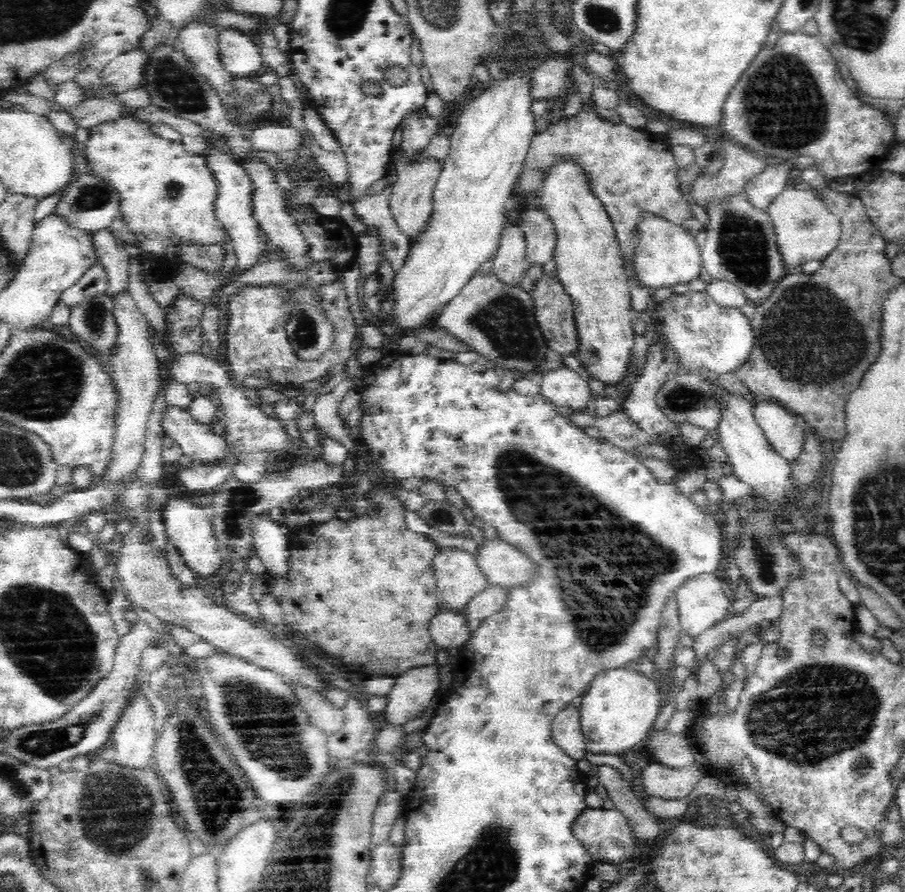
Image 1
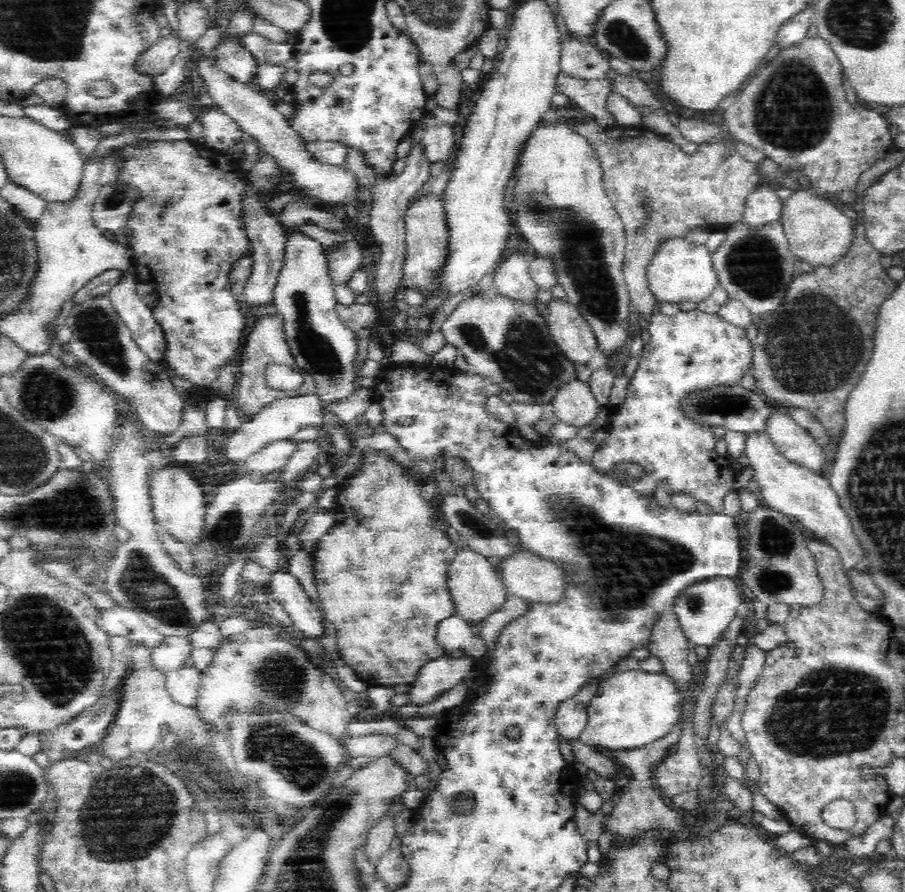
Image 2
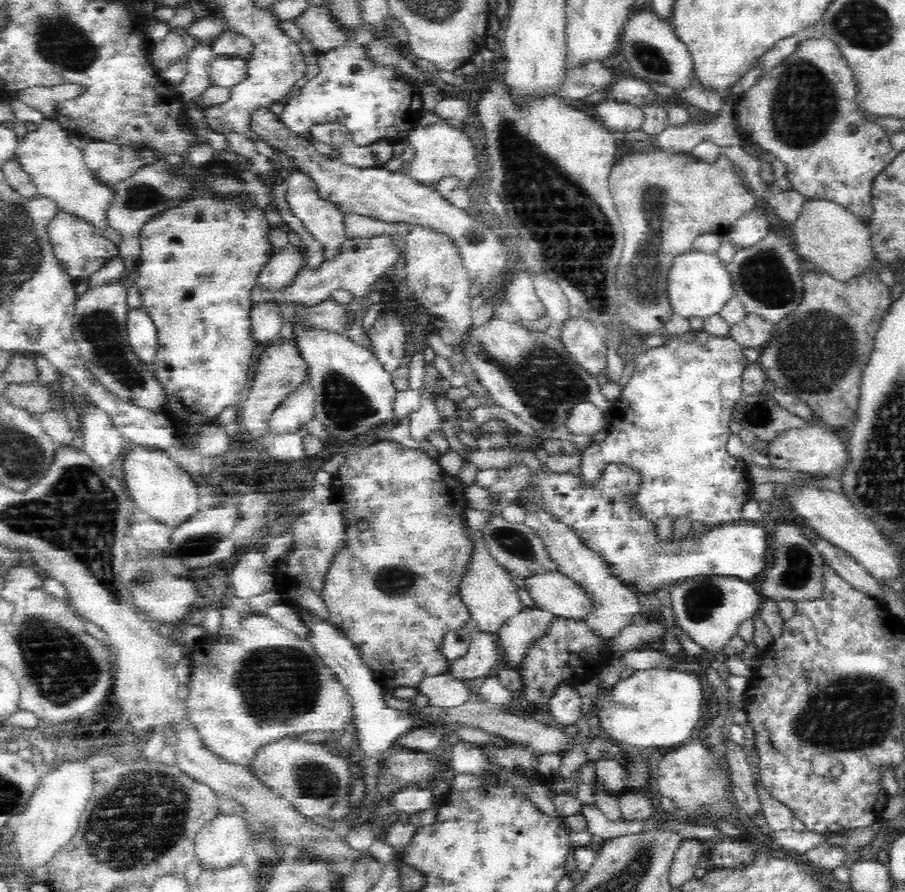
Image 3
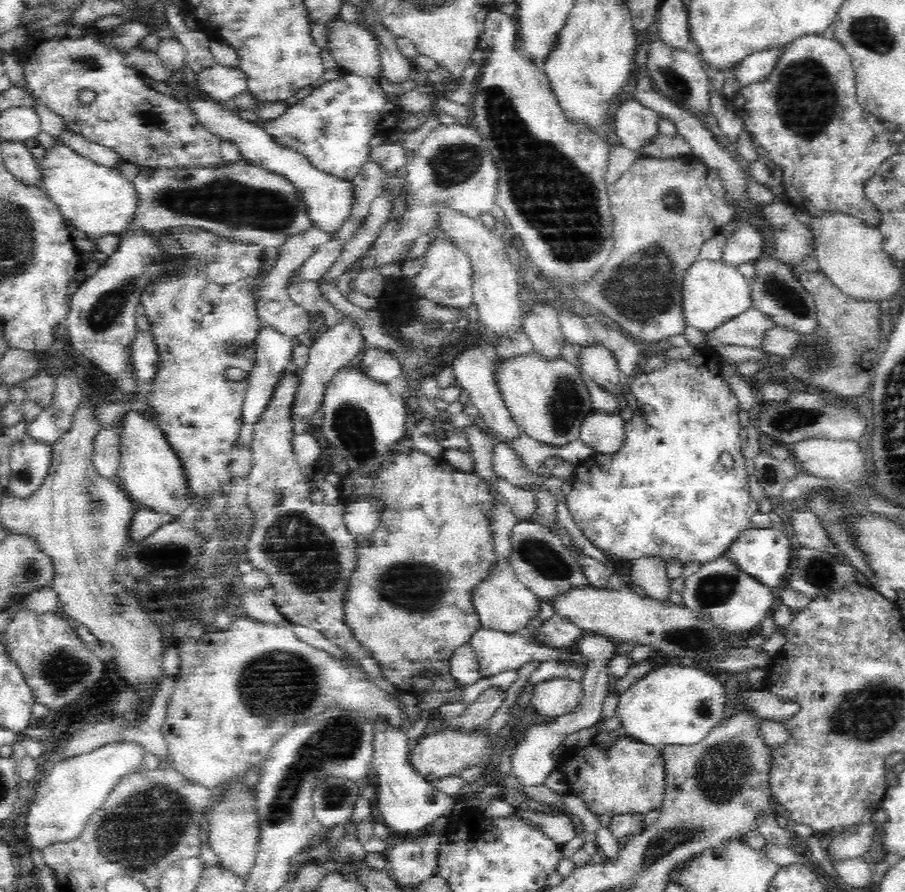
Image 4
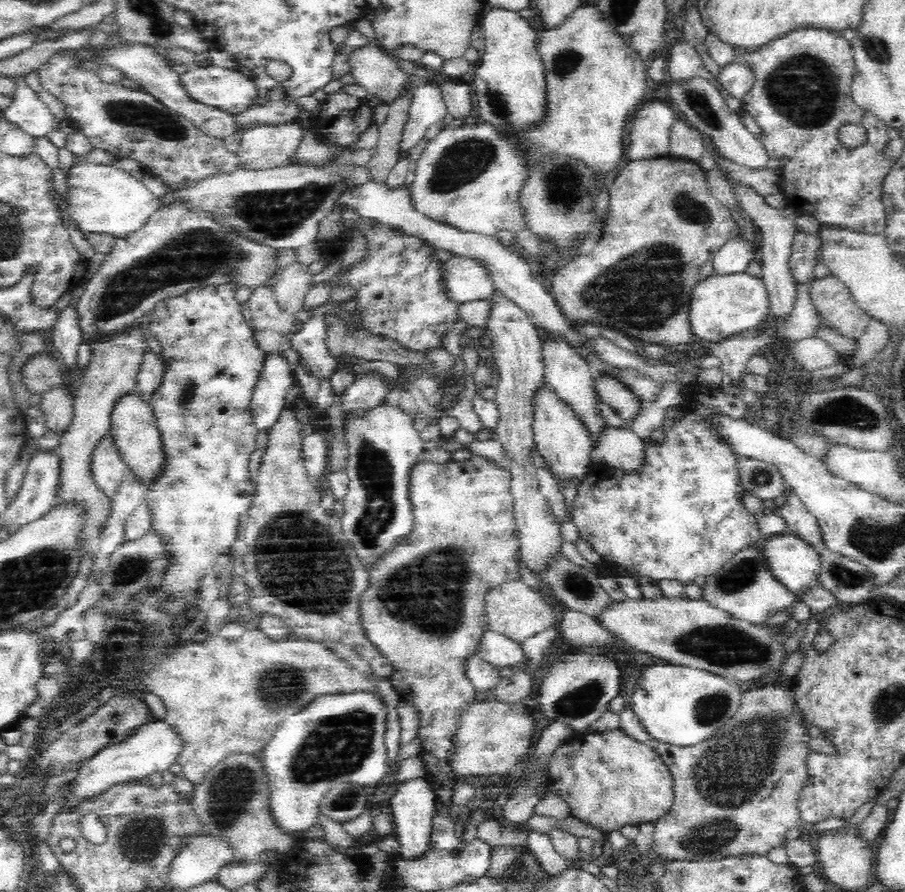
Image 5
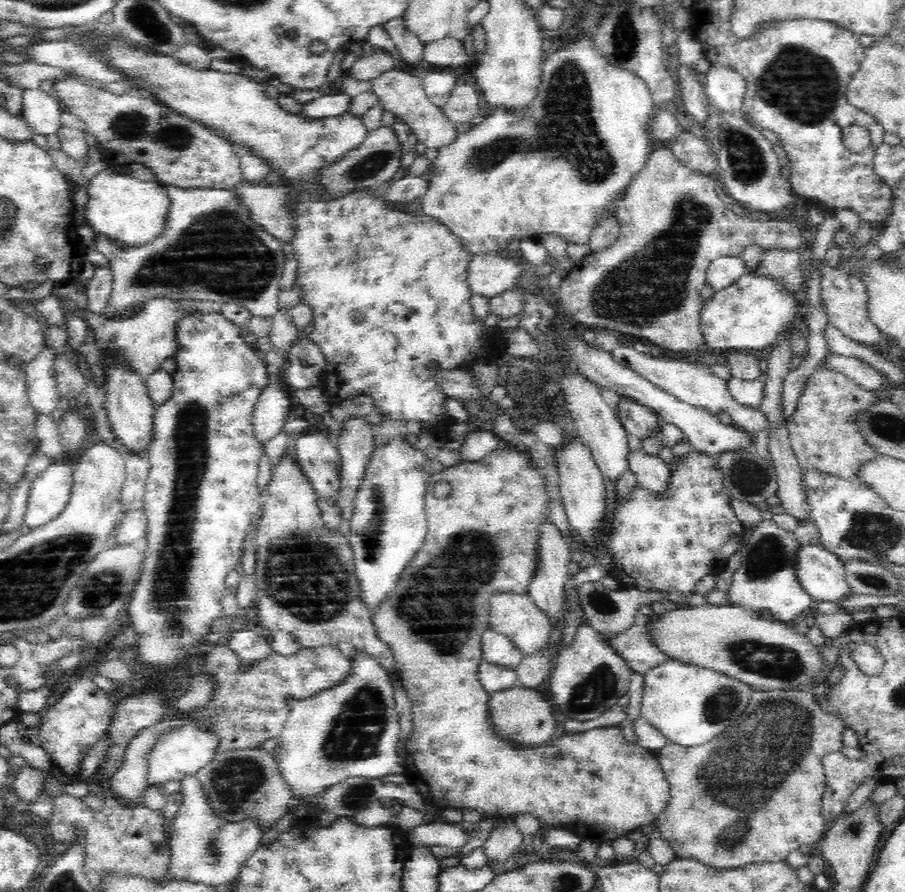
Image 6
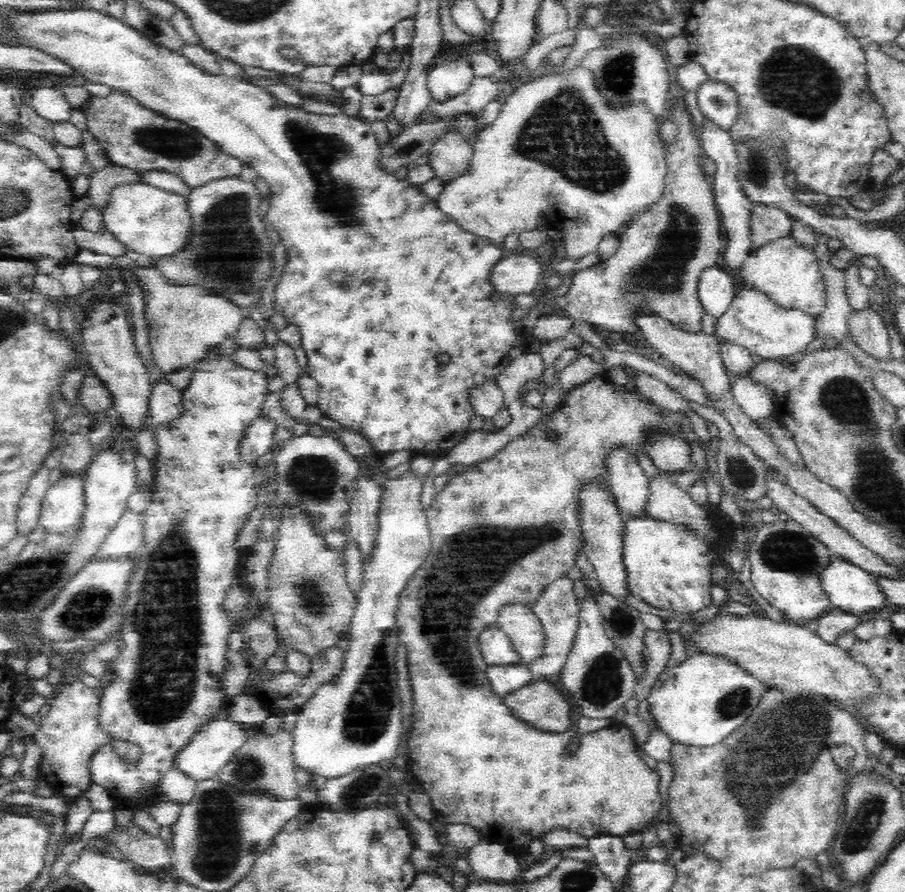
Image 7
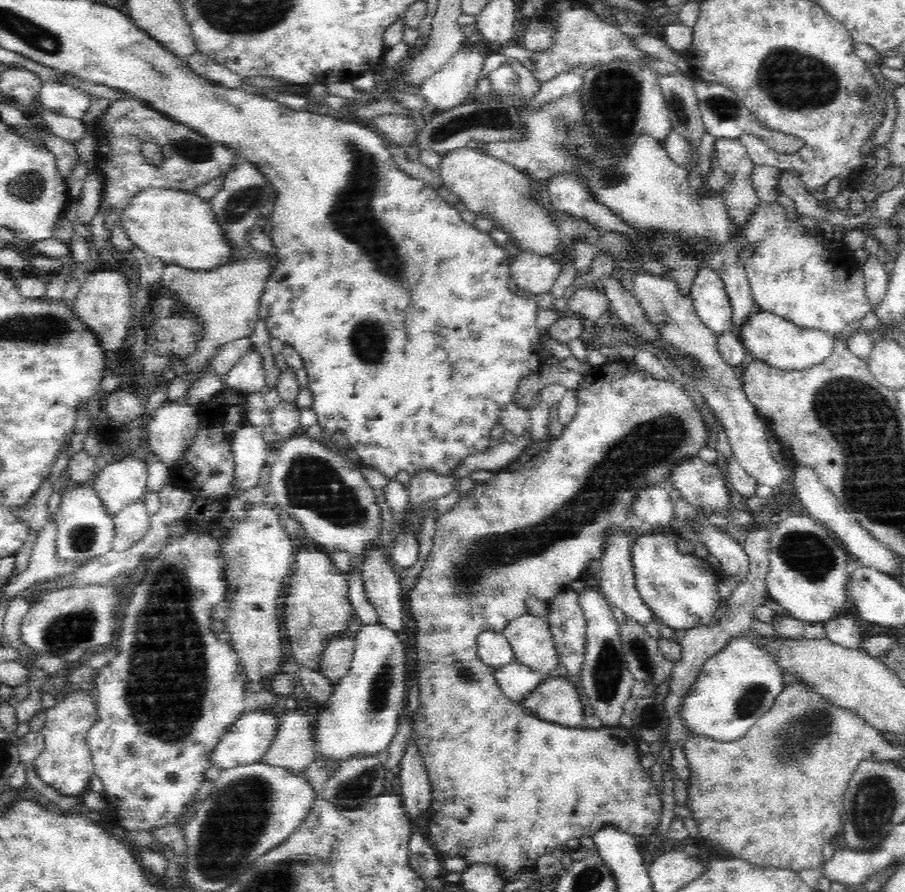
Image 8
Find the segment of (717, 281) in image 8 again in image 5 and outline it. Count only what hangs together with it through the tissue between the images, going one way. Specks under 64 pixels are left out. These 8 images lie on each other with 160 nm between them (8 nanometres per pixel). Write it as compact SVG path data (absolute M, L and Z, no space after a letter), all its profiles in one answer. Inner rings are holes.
M746 240L727 242L713 258L713 272L727 275L746 272L757 252Z

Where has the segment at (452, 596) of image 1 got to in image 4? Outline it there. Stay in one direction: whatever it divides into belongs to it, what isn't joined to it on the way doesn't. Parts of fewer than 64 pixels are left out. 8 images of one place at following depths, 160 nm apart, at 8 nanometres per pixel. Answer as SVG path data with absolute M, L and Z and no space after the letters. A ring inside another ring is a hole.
M499 560L490 578L484 580L480 586L476 586L473 596L474 607L476 607L477 615L480 616L481 628L508 634L518 634L522 629L528 628L528 624L540 616L541 602L542 599L539 596L520 582L512 565Z

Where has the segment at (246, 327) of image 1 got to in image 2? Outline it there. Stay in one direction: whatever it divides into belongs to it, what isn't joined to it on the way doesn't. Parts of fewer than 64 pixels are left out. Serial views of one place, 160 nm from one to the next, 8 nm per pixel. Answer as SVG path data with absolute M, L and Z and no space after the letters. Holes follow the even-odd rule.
M280 315L265 316L255 322L255 326L249 336L245 336L241 350L241 366L238 367L238 386L234 394L234 399L238 402L238 408L245 420L253 418L268 403L274 402L279 398L298 396L304 394L314 394L316 383L312 381L312 375L306 369L300 368L295 364L290 346L284 330L284 321ZM273 364L290 366L302 375L303 383L296 390L276 390L267 385L266 369Z

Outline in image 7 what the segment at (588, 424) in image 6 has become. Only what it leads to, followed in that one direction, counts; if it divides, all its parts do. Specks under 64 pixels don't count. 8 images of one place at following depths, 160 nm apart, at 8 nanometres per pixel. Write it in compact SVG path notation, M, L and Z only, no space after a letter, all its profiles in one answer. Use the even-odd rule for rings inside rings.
M624 449L614 451L607 460L607 472L609 490L624 520L646 516L650 480L638 460Z

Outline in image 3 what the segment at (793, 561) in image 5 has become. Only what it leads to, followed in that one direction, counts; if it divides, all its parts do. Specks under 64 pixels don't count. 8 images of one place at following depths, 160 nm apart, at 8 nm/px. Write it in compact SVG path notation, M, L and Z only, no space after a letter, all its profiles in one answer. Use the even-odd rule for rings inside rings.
M628 466L608 467L593 487L582 486L580 479L571 473L537 471L535 480L543 506L561 518L564 524L574 528L588 548L598 553L624 584L651 598L655 590L669 589L684 578L694 576L737 577L758 584L771 563L768 522L754 524L740 521L718 525L697 539L688 536L682 542L668 539L661 544L656 537L654 523L640 517L630 505L640 484L640 473Z

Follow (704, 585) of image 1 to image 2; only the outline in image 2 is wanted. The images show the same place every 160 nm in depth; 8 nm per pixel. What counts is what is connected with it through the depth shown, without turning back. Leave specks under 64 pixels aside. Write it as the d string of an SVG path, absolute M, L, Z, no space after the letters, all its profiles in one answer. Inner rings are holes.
M714 577L698 581L686 588L673 602L673 612L676 614L677 622L694 646L711 648L738 618L738 608L747 599L742 594L742 584L736 584L735 581L729 577Z

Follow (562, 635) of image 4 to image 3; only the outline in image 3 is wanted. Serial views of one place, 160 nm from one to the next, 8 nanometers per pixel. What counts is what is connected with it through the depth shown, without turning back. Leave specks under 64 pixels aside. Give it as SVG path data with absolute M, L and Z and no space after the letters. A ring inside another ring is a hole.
M528 602L522 614L497 632L503 646L503 664L500 668L516 669L516 664L520 664L525 654L549 633L556 620L558 618L554 614Z

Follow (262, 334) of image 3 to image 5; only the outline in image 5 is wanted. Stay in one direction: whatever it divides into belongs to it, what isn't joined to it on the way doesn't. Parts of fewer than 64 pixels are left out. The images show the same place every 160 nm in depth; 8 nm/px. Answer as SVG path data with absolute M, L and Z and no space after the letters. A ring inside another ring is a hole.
M270 354L265 358L263 371L254 387L251 400L253 421L259 431L268 431L277 423L281 412L286 409L286 394L295 384L294 362L290 355Z

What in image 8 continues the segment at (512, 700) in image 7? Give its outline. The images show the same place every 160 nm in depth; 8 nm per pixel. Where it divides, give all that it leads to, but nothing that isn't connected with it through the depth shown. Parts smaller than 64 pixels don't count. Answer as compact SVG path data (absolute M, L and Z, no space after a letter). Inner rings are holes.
M564 676L550 677L519 706L545 721L575 729L585 724L580 694L575 684Z

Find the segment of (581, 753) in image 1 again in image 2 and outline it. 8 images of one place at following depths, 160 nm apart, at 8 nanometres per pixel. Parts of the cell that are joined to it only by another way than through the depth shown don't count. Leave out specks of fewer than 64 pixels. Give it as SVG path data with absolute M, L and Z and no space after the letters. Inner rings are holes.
M572 697L558 705L555 725L563 741L574 740L584 732L588 719L586 704Z

